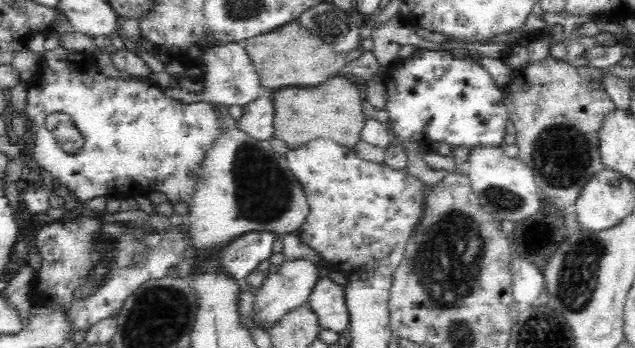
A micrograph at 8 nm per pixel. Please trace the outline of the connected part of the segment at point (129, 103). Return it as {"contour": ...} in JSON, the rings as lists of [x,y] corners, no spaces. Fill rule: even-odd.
{"contour":[[[61,45],[45,51],[42,60],[41,71],[27,87],[29,95],[25,114],[28,125],[36,133],[34,158],[41,167],[51,172],[61,185],[67,187],[83,203],[101,196],[147,195],[156,191],[165,193],[171,203],[185,203],[189,199],[193,171],[201,163],[202,155],[213,142],[218,128],[217,116],[209,108],[209,103],[183,103],[167,98],[163,88],[158,85],[143,84],[143,79],[106,76],[99,70],[99,66],[87,62],[85,52],[68,50]],[[53,113],[69,114],[73,123],[77,124],[77,129],[84,138],[84,146],[77,155],[63,151],[48,131],[47,120]]]}

